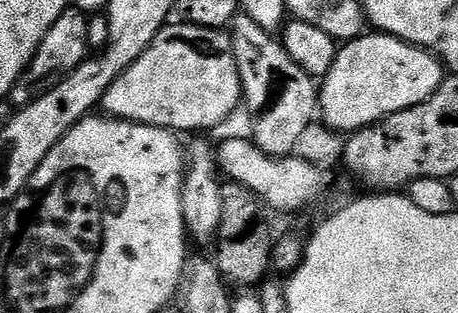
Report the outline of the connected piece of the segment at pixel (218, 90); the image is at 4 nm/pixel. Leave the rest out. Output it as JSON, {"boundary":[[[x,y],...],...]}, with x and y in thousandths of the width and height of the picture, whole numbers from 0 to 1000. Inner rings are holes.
{"boundary":[[[391,67],[389,83],[365,77],[332,128],[332,141],[264,243],[227,294],[221,348],[238,374],[264,377],[271,390],[303,390],[317,403],[345,403],[352,415],[459,415],[483,390],[493,390],[511,364],[511,348],[531,335],[528,259],[507,166],[502,112],[491,93],[465,96],[443,83],[419,83]]]}

